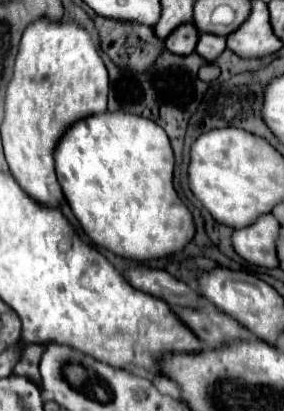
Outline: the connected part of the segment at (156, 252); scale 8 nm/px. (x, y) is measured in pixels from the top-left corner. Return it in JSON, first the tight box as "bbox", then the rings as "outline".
{"bbox":[54,111,194,259],"outline":[[[102,111],[78,119],[54,149],[64,197],[86,235],[126,259],[158,259],[180,251],[194,235],[194,221],[172,187],[170,141],[152,119],[128,111]]]}

